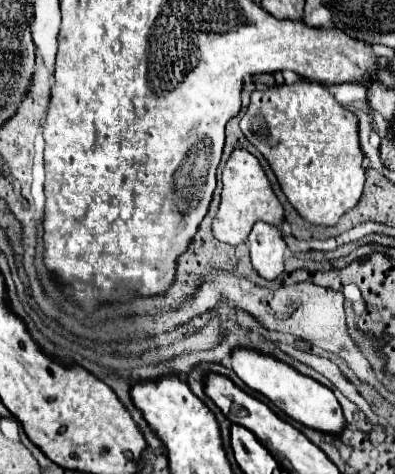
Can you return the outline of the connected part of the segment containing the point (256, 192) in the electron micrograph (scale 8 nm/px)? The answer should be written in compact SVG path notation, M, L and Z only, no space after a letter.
M235 149L223 169L221 205L213 219L213 235L215 235L215 239L219 239L223 243L239 245L247 239L255 221L265 221L271 225L281 223L283 205L279 203L277 195L273 193L273 187L263 171L259 159L255 155L251 155L247 149Z

